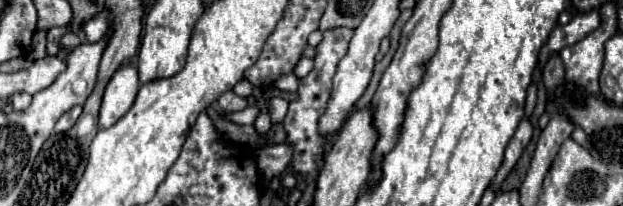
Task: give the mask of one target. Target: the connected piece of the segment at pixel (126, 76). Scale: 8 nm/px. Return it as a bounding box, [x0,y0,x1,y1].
[100,63,138,127]

